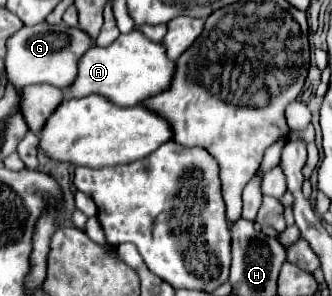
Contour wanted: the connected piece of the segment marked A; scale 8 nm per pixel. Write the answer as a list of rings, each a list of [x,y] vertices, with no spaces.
[[[139,30],[131,34],[121,34],[107,48],[91,46],[77,62],[77,80],[63,88],[65,98],[81,98],[89,94],[99,94],[117,106],[135,106],[141,100],[163,92],[175,72],[175,62],[165,56],[163,44],[147,40]]]

